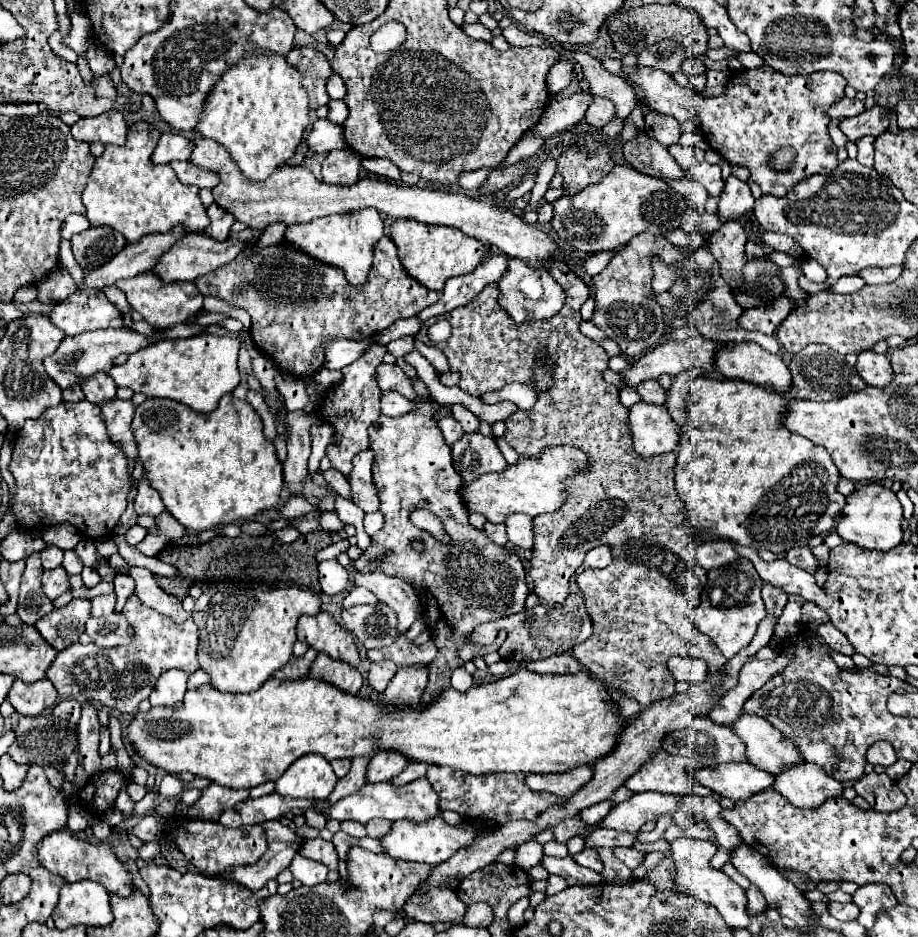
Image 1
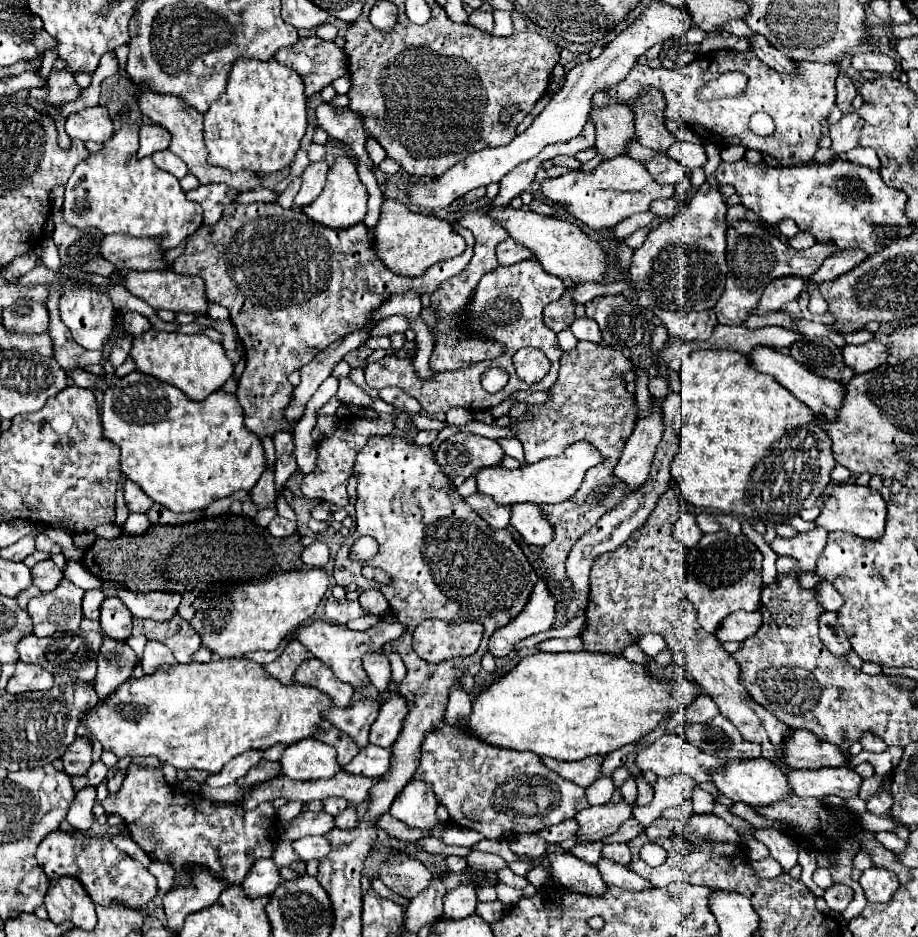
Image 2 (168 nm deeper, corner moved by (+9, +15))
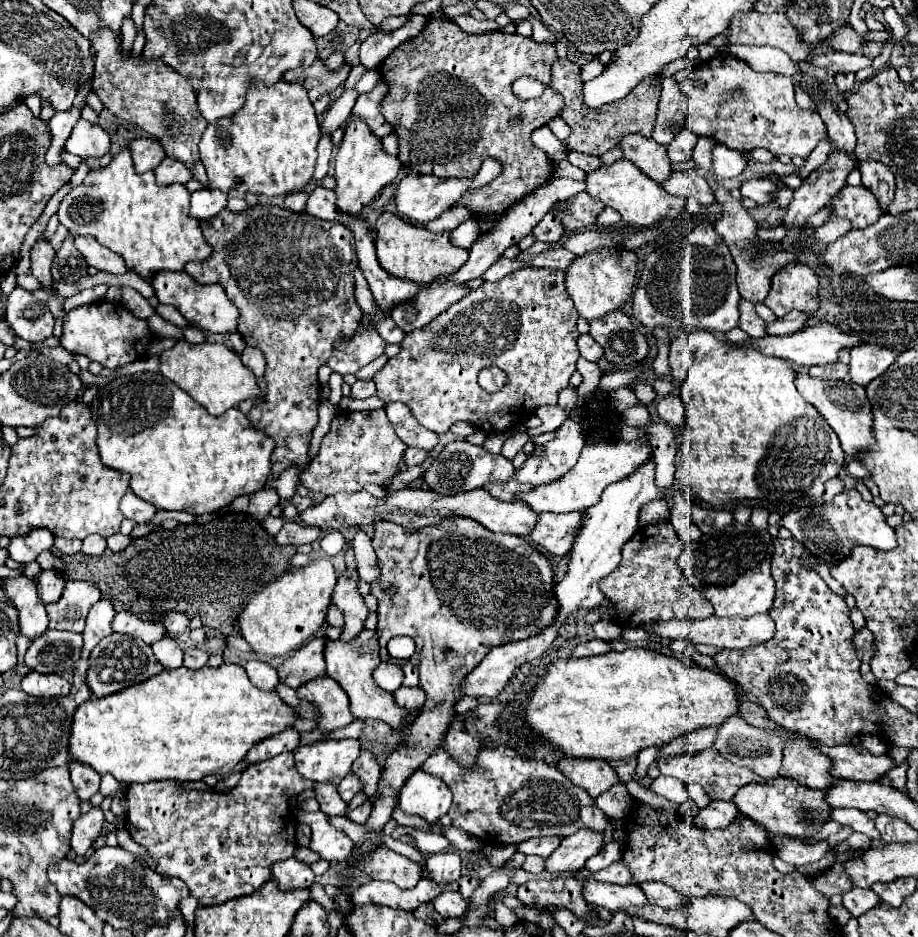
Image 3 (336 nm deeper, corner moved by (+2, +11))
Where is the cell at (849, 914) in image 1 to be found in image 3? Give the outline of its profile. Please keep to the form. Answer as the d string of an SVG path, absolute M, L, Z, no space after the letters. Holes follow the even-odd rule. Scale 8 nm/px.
M852 888L850 892L846 892L842 896L842 904L844 908L854 916L858 918L862 912L868 912L872 906L876 906L880 900L878 896L872 892L872 890L862 890L862 888Z

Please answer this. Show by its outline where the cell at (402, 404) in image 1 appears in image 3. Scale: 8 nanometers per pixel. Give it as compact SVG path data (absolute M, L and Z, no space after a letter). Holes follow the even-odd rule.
M392 402L392 404L386 404L384 410L386 410L388 420L394 426L398 438L406 446L416 446L416 448L424 448L424 450L432 450L436 446L438 434L424 428L422 424L418 424L418 420L412 416L412 412L406 404Z

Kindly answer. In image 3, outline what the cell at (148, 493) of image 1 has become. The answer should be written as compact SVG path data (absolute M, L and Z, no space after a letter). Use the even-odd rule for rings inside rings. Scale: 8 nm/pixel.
M128 492L128 494L122 498L120 508L122 508L122 514L124 514L126 518L136 520L138 524L150 522L150 520L156 516L156 512L158 512L156 506L152 506L152 504L148 504L146 500L138 498L134 492Z

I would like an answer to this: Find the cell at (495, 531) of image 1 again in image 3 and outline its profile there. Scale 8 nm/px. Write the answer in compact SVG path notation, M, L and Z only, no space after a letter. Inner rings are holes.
M412 488L396 490L384 498L376 498L376 496L368 494L366 490L354 492L354 494L340 492L340 494L324 498L320 504L304 510L300 516L308 526L318 526L322 530L342 530L348 526L372 524L378 520L388 520L388 522L400 524L408 530L422 530L426 526L438 524L446 516L468 516L492 532L508 532L508 534L516 534L522 538L526 538L530 534L532 524L536 522L536 512L532 512L528 508L528 504L518 502L518 500L504 502L504 500L490 496L484 490L470 490L470 492L446 496L446 494L432 492L432 490L412 490Z

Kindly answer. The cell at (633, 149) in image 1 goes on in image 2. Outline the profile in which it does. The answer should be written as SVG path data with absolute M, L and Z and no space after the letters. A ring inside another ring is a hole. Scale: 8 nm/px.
M665 154L651 158L645 164L645 168L651 172L655 182L659 182L659 184L677 186L687 176L687 168L683 164L677 164L677 160L673 160L671 156L665 156Z

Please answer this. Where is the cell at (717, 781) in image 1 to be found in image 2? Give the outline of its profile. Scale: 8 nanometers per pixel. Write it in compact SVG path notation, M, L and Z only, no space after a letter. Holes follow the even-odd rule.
M763 758L727 760L727 766L723 770L713 772L713 782L719 788L719 792L729 796L733 802L743 802L753 808L777 804L793 794L789 788L789 782L785 780L785 774L775 764L771 764L769 760L763 760Z

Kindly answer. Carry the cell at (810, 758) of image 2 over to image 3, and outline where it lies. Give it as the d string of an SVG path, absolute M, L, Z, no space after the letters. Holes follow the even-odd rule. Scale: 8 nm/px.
M824 744L818 746L832 760L832 776L850 778L850 780L878 780L894 762L888 754L874 756L864 746L834 746L828 748Z

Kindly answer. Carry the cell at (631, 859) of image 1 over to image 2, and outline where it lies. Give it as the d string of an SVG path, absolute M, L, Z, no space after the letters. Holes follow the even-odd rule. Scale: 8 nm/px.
M605 844L603 846L603 858L607 860L613 860L613 862L619 862L619 864L629 864L631 860L631 852L627 848L627 844Z

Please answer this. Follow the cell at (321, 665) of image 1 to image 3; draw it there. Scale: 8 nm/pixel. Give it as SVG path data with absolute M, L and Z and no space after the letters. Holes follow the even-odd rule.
M320 676L298 688L298 698L314 702L320 710L320 730L330 732L340 726L348 726L354 716L350 712L350 700L334 678Z

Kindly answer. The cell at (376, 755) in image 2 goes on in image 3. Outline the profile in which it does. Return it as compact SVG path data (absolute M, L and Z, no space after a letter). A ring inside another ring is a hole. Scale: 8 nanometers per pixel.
M350 772L350 774L338 784L338 790L340 790L340 796L344 796L344 800L352 800L354 794L358 794L358 792L364 790L364 784L362 784L362 780L360 780L354 772Z

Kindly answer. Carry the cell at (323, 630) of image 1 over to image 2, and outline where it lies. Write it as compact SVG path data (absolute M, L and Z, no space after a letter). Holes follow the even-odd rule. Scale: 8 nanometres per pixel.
M381 620L375 624L375 628L369 628L369 630L363 630L363 632L353 632L349 630L347 626L333 626L333 624L327 624L327 622L313 622L309 626L303 626L299 628L299 634L297 634L297 640L317 658L321 660L325 666L329 666L333 670L333 674L345 682L345 684L351 684L355 690L363 688L369 684L367 680L367 674L361 666L361 658L369 652L375 652L375 650L381 650L381 646L387 642L387 640L393 640L393 638L399 638L401 632L405 630L403 624L397 624L397 622L387 622L387 620Z

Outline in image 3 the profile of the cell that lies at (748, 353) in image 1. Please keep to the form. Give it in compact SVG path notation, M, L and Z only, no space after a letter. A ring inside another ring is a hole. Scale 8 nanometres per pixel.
M796 372L796 388L804 396L806 402L810 402L830 424L830 428L838 434L840 444L844 452L850 458L856 458L860 448L872 446L874 438L870 432L870 422L872 422L872 412L866 400L864 386L854 384L850 378L844 380L828 380L828 378L812 378L806 372Z

